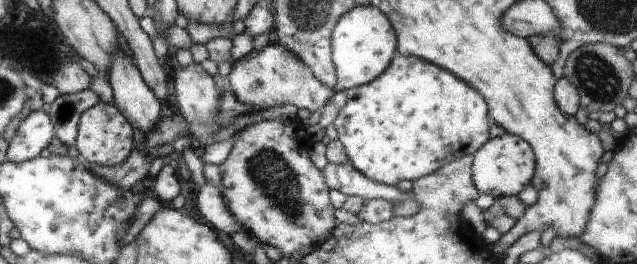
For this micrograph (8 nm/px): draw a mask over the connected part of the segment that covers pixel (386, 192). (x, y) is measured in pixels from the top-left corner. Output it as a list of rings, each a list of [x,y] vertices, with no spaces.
[[[349,160],[340,165],[328,163],[322,173],[325,184],[330,190],[339,190],[346,195],[361,197],[367,201],[372,198],[383,198],[392,203],[403,202],[407,198],[416,200],[413,191],[401,192],[401,189],[396,186],[373,182],[370,178],[363,176]]]

